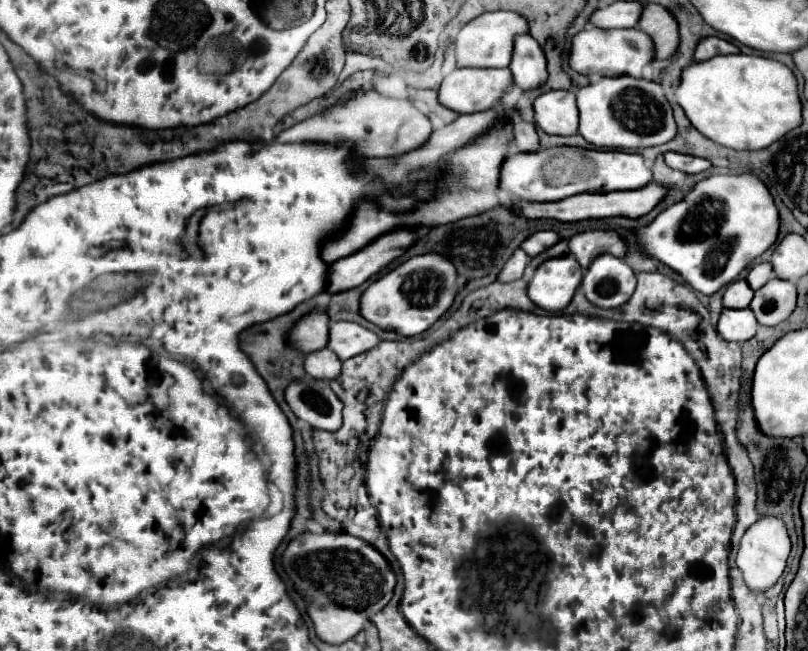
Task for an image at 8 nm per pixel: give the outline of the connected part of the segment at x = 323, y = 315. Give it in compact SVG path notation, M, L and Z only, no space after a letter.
M315 305L307 317L295 321L295 329L291 331L291 345L295 349L303 349L303 353L315 353L327 345L329 337L329 317L323 305Z

